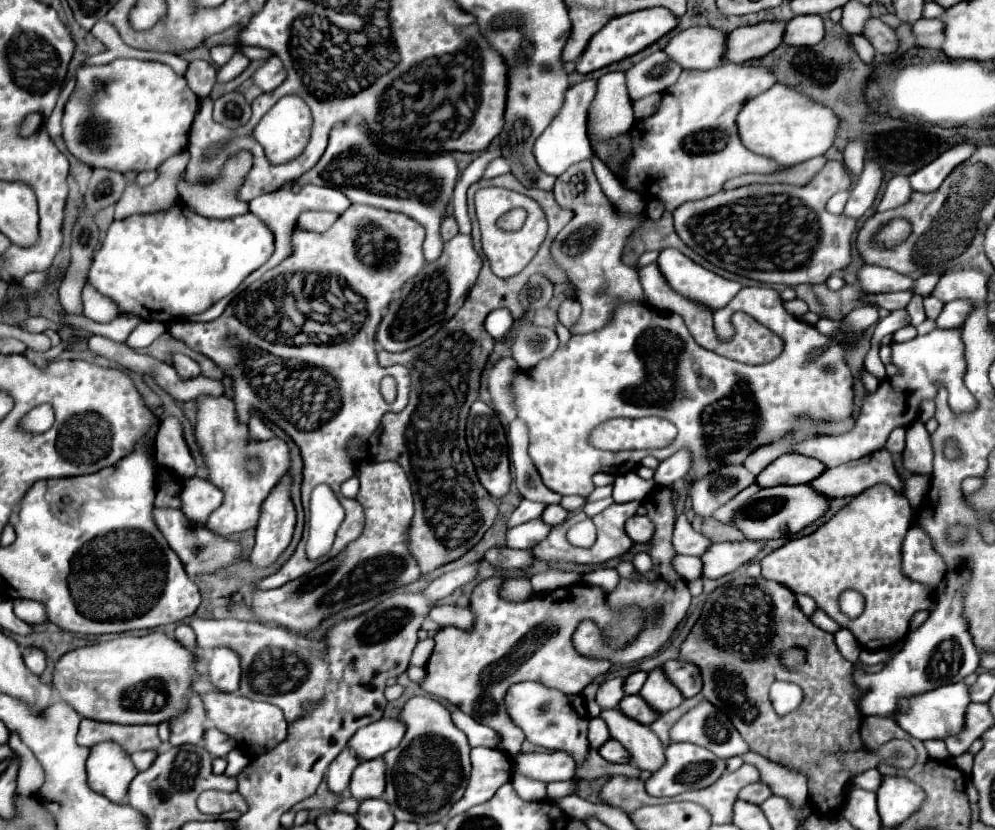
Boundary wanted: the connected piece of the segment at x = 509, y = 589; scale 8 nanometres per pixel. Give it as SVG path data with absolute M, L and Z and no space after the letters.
M517 576L517 578L509 578L499 586L499 596L507 602L525 602L529 598L535 596L535 590L529 582L529 578L525 576Z

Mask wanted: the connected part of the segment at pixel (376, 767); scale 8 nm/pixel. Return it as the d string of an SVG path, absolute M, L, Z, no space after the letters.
M383 758L359 762L351 776L351 796L359 802L369 798L381 798L385 788L385 764Z

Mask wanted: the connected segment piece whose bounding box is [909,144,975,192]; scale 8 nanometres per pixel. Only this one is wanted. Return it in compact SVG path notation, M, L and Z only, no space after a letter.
M961 144L959 148L951 148L951 152L945 152L943 156L939 156L939 160L933 160L931 164L923 166L919 172L909 176L913 190L935 192L943 184L943 180L953 172L953 168L965 162L973 152L975 148L971 148L971 144Z

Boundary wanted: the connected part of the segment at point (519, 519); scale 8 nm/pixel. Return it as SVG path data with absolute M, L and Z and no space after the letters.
M521 500L521 504L515 508L515 512L509 516L507 520L507 528L513 528L513 526L519 526L519 524L525 524L533 518L539 518L541 512L545 510L543 504L535 504L535 502L527 502L527 500Z

